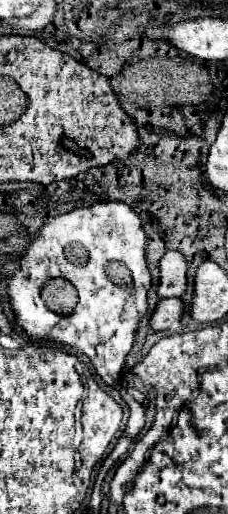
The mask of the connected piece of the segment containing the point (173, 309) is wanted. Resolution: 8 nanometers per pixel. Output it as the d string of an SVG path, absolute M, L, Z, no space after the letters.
M161 299L153 317L151 317L151 327L155 331L169 329L173 321L181 319L183 311L185 311L185 303L181 299Z

